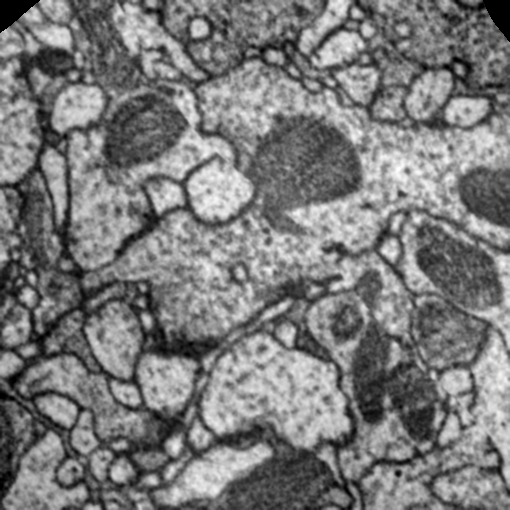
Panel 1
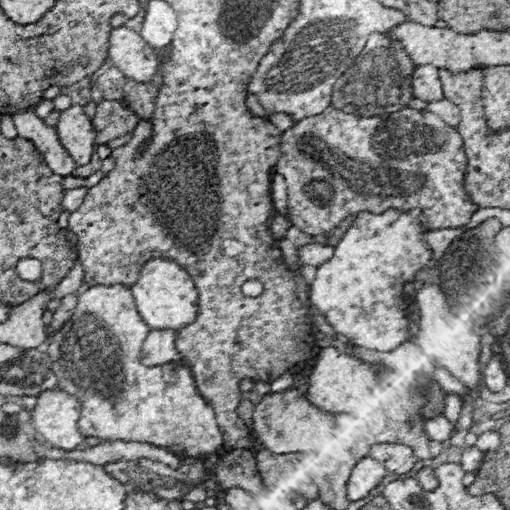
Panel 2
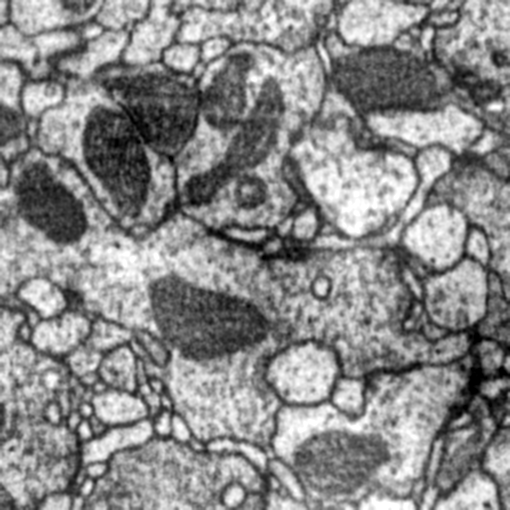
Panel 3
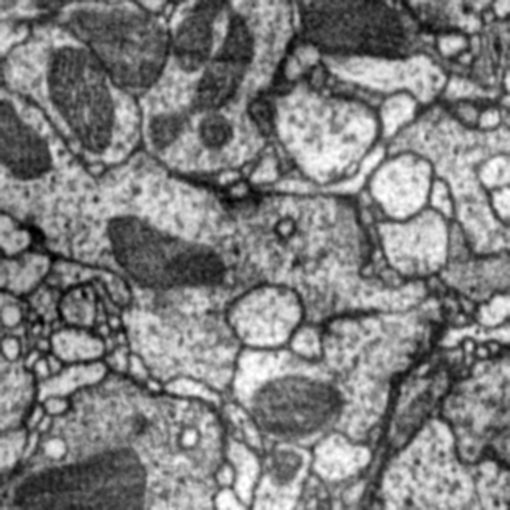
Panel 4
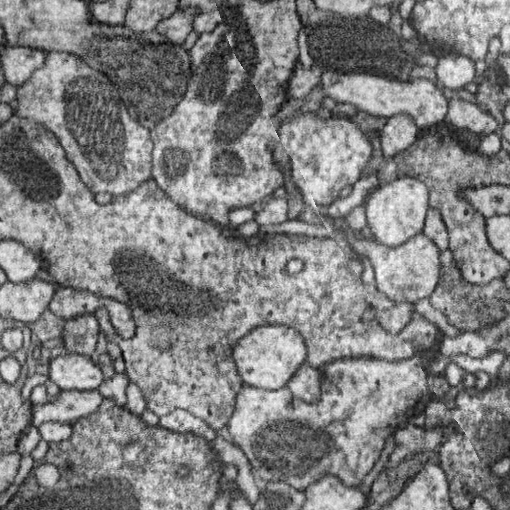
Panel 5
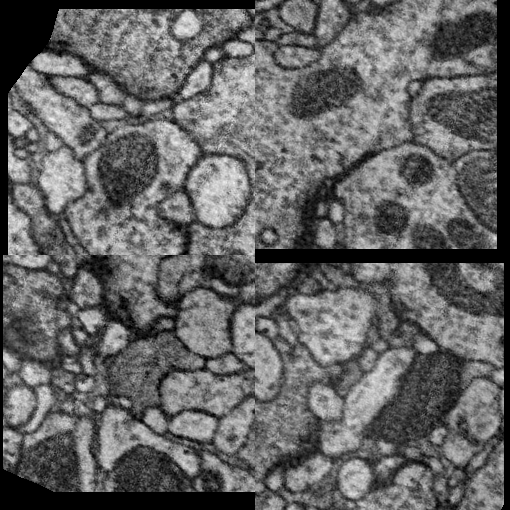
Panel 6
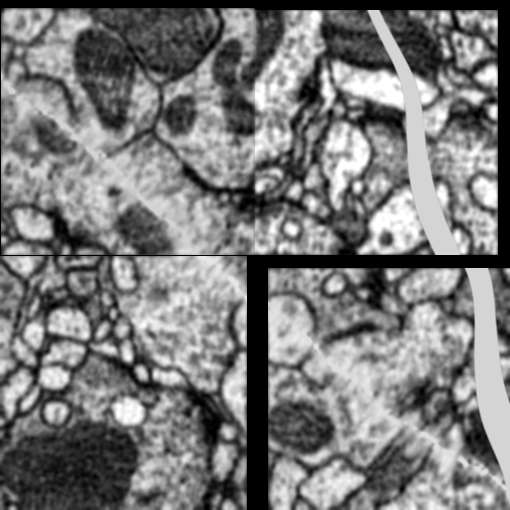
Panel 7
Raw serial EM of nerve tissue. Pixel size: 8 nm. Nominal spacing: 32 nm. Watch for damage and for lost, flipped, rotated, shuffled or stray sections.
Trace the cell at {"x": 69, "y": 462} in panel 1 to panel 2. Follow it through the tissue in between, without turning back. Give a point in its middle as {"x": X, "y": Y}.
{"x": 426, "y": 477}

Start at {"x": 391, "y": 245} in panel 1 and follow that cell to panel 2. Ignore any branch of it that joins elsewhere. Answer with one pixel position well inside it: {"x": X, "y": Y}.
{"x": 282, "y": 122}

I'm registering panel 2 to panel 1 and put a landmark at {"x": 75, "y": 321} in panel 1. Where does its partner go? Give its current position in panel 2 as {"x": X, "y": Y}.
{"x": 267, "y": 459}

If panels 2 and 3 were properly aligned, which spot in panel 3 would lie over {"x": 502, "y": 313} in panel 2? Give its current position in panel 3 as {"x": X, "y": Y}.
{"x": 430, "y": 75}

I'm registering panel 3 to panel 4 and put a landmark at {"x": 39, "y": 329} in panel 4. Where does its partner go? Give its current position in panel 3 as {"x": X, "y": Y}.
{"x": 81, "y": 392}

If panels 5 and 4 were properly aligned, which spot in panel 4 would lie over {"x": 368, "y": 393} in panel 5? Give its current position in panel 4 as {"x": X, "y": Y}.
{"x": 370, "y": 347}

